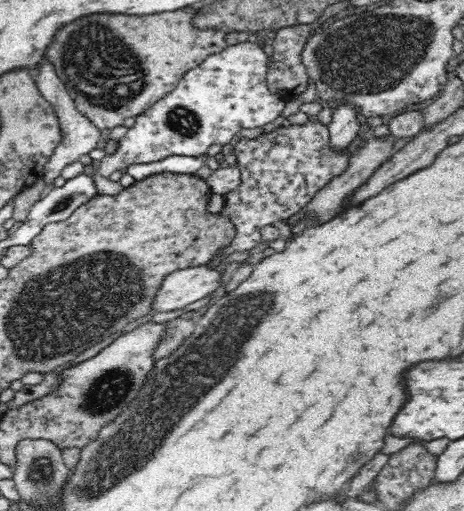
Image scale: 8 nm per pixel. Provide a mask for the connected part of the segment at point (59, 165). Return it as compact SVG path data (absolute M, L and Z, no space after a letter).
M45 62L39 72L37 72L37 87L40 94L45 97L49 105L55 110L58 118L59 126L61 127L61 144L54 148L53 154L48 158L44 164L42 181L48 186L52 187L53 180L57 176L63 175L64 168L72 162L78 161L79 156L82 154L89 154L94 149L99 148L99 139L101 137L101 129L97 128L89 117L81 115L77 110L72 98L69 96L68 91L65 89L63 83L56 72L53 72L53 66L49 62Z

